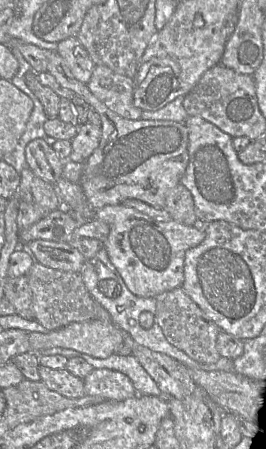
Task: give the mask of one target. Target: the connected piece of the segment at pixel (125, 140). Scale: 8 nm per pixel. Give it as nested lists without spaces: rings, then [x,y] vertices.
[[[57,51],[52,53],[47,72],[53,75],[62,87],[82,97],[101,117],[102,136],[99,146],[84,162],[79,182],[89,205],[97,211],[108,205],[120,205],[127,199],[136,199],[154,208],[164,209],[168,193],[180,183],[189,162],[188,129],[185,123],[171,120],[130,120],[117,115],[101,102],[86,84],[73,76]]]

